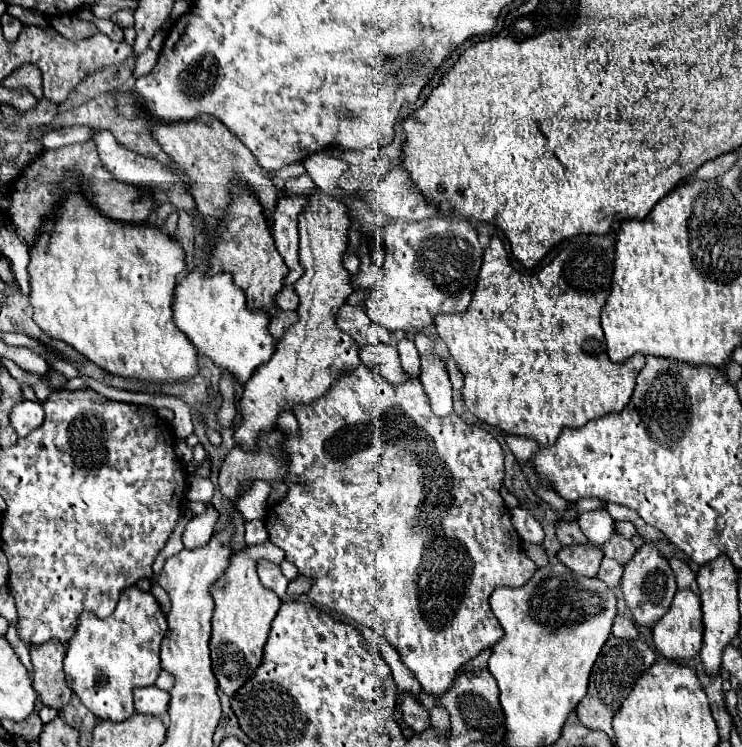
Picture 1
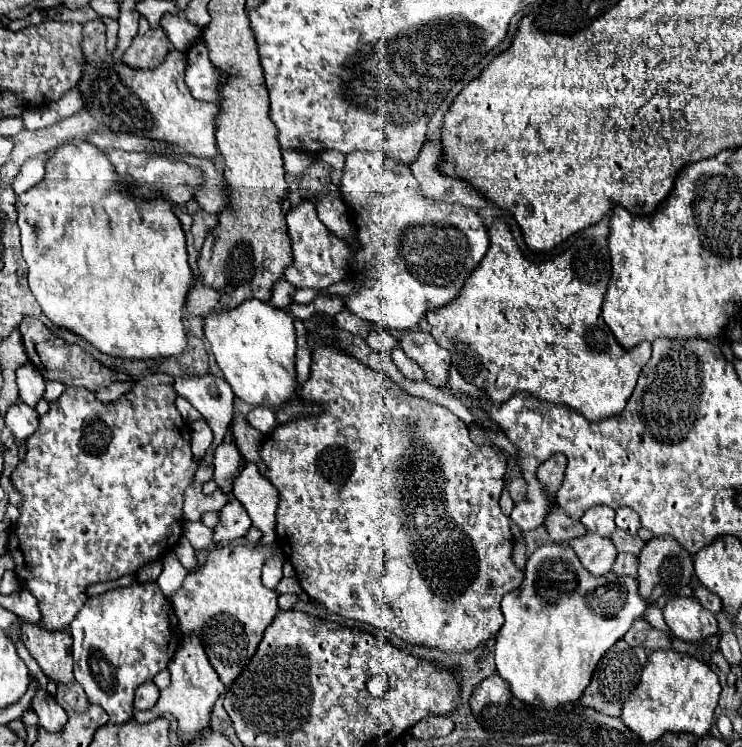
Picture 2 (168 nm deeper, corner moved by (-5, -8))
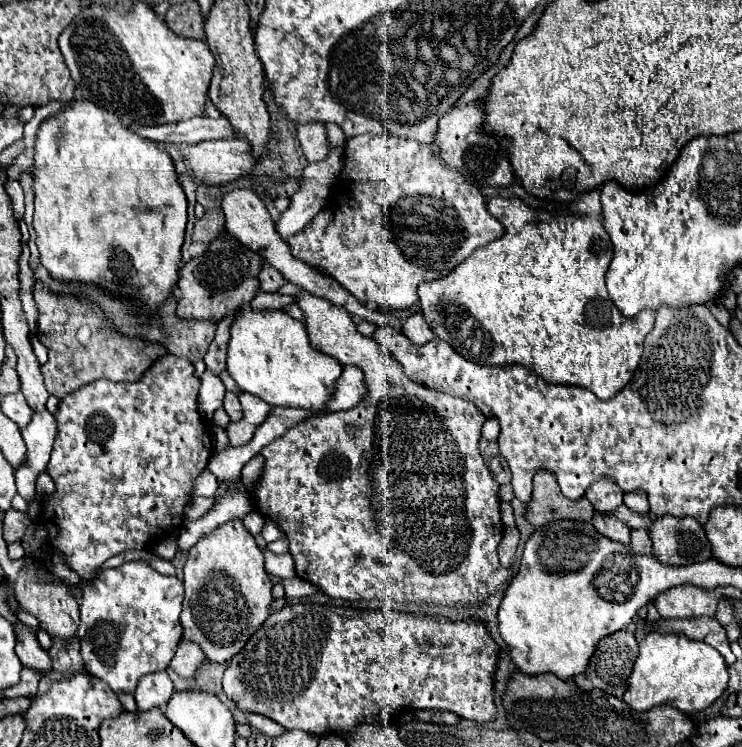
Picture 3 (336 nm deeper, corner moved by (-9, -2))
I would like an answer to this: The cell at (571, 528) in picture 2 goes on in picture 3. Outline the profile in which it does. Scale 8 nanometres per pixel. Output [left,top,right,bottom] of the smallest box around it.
[526,470,594,526]

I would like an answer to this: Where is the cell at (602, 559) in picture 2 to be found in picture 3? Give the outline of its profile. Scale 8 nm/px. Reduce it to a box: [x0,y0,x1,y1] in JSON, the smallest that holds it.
[592,514,630,544]

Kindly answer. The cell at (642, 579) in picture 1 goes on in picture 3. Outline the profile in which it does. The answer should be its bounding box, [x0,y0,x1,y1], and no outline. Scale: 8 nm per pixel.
[648,516,710,566]

